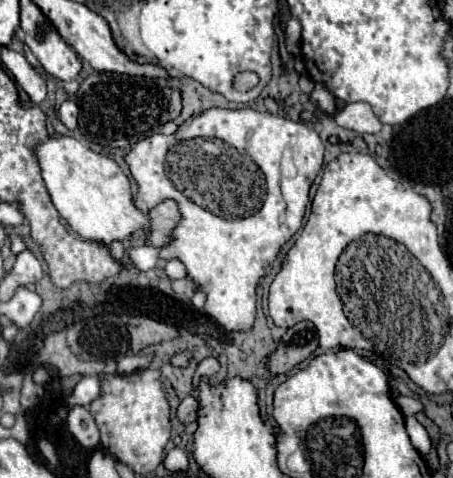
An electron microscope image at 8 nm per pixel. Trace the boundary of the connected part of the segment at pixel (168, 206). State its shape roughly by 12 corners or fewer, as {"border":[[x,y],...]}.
{"border":[[174,200],[150,210],[148,244],[170,244],[180,212]]}

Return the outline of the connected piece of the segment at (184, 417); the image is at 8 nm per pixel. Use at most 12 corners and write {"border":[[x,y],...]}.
{"border":[[186,396],[176,410],[182,424],[196,420],[198,402],[194,396]]}

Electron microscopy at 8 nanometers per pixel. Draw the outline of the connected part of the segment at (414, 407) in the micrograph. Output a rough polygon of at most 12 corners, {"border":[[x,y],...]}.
{"border":[[398,396],[396,404],[406,416],[424,408],[418,398]]}

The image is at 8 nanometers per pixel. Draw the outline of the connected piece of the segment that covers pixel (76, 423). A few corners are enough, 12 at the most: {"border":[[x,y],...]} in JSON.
{"border":[[84,406],[70,410],[70,434],[98,448],[100,434]]}

